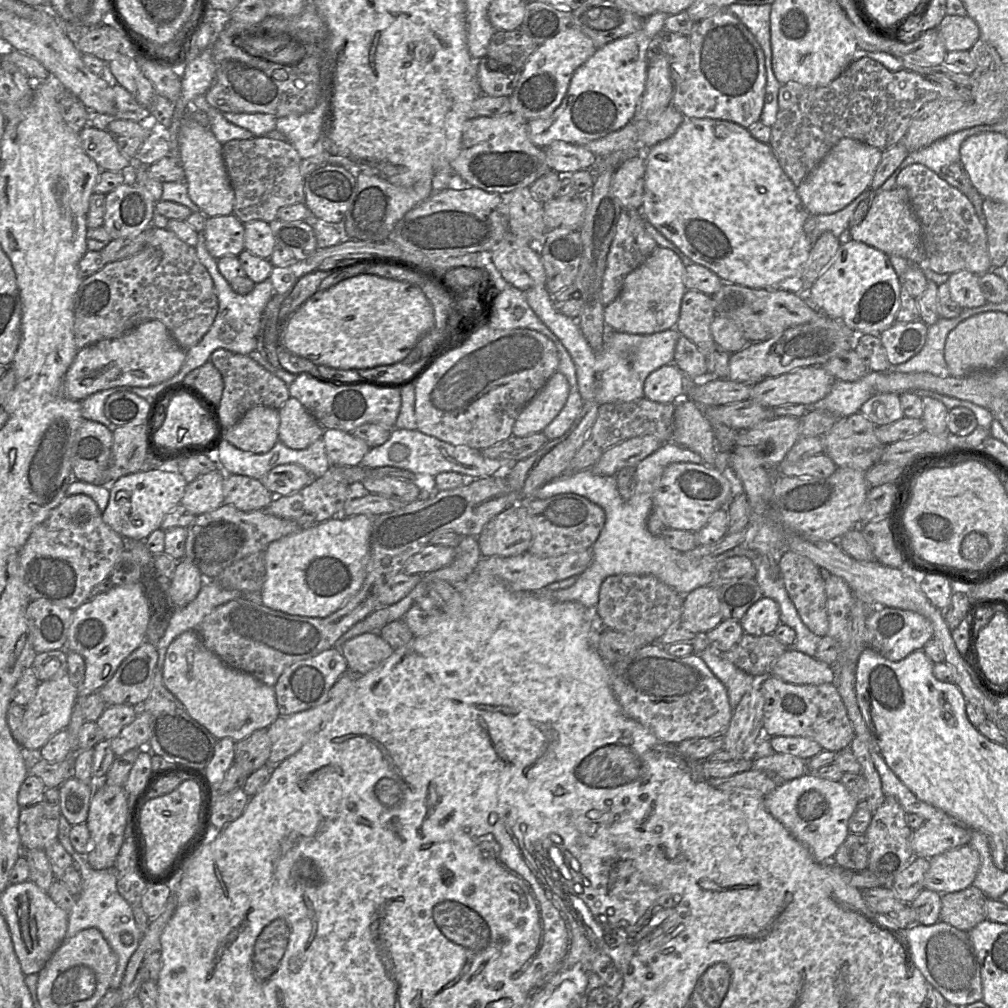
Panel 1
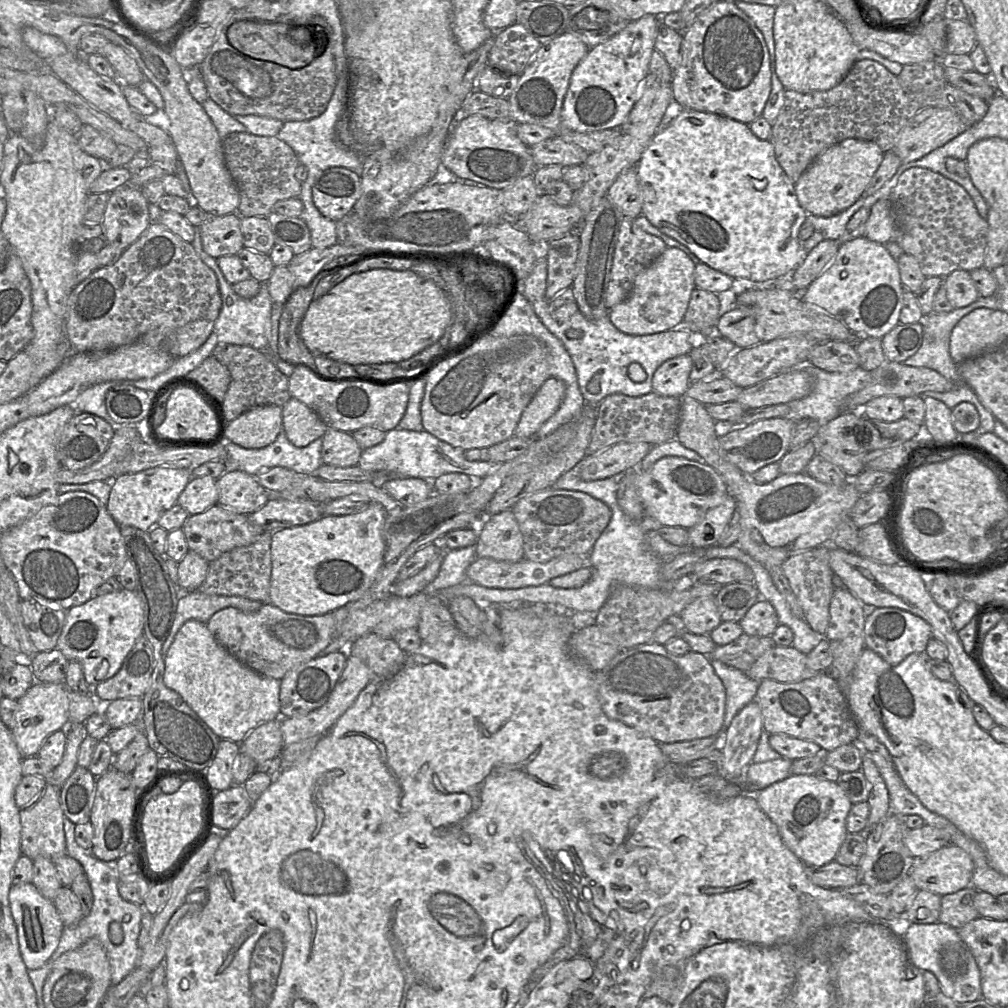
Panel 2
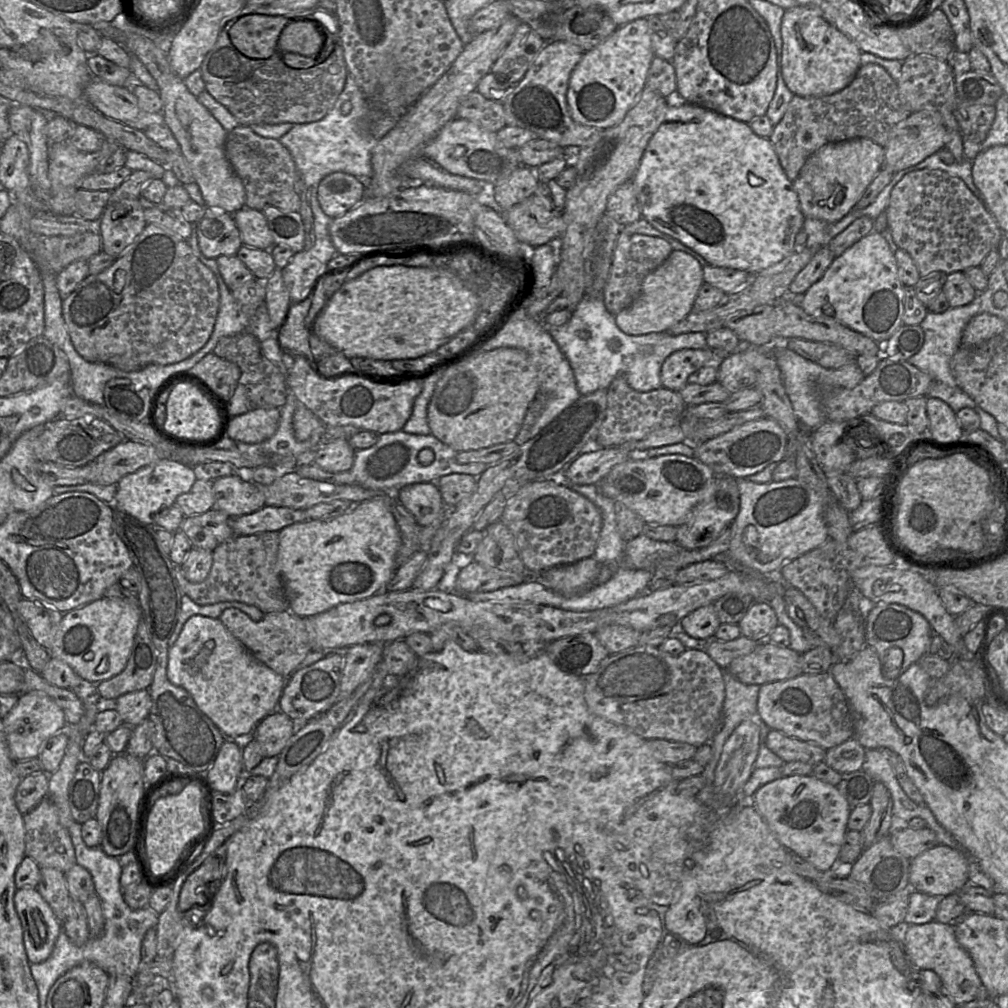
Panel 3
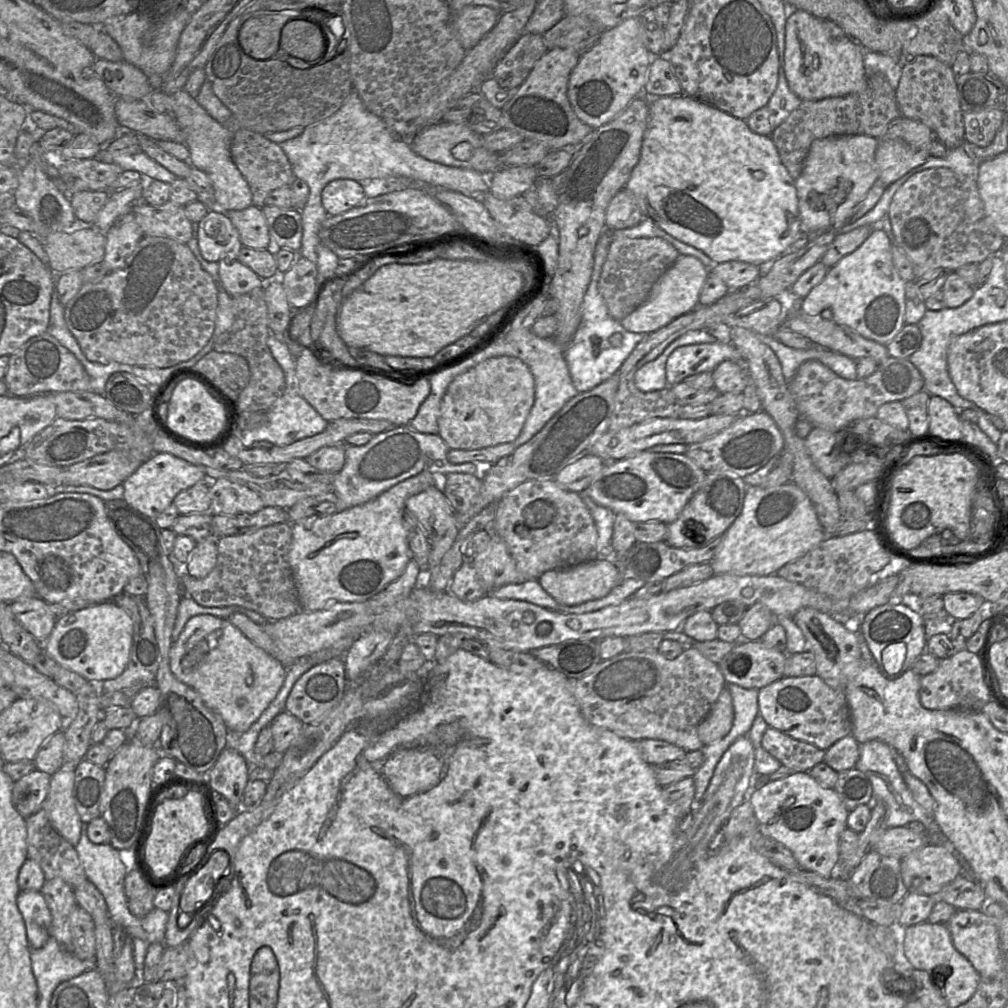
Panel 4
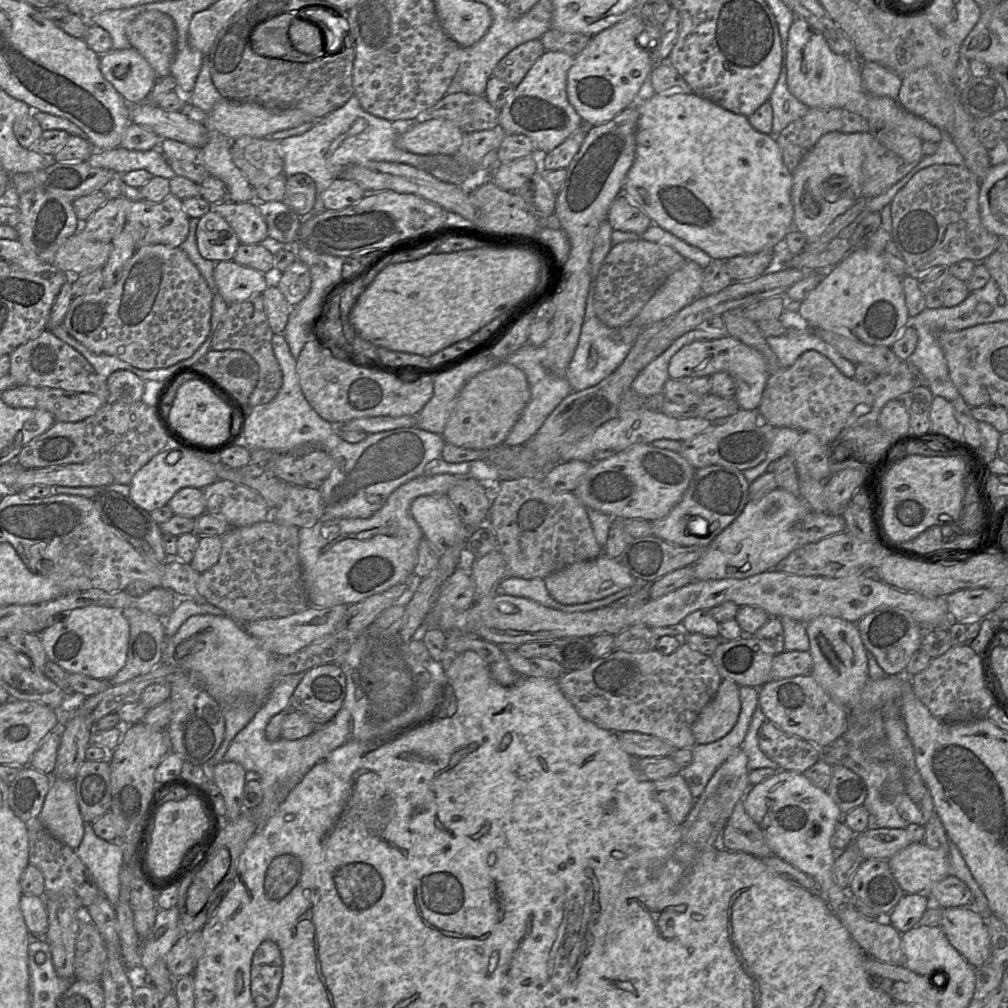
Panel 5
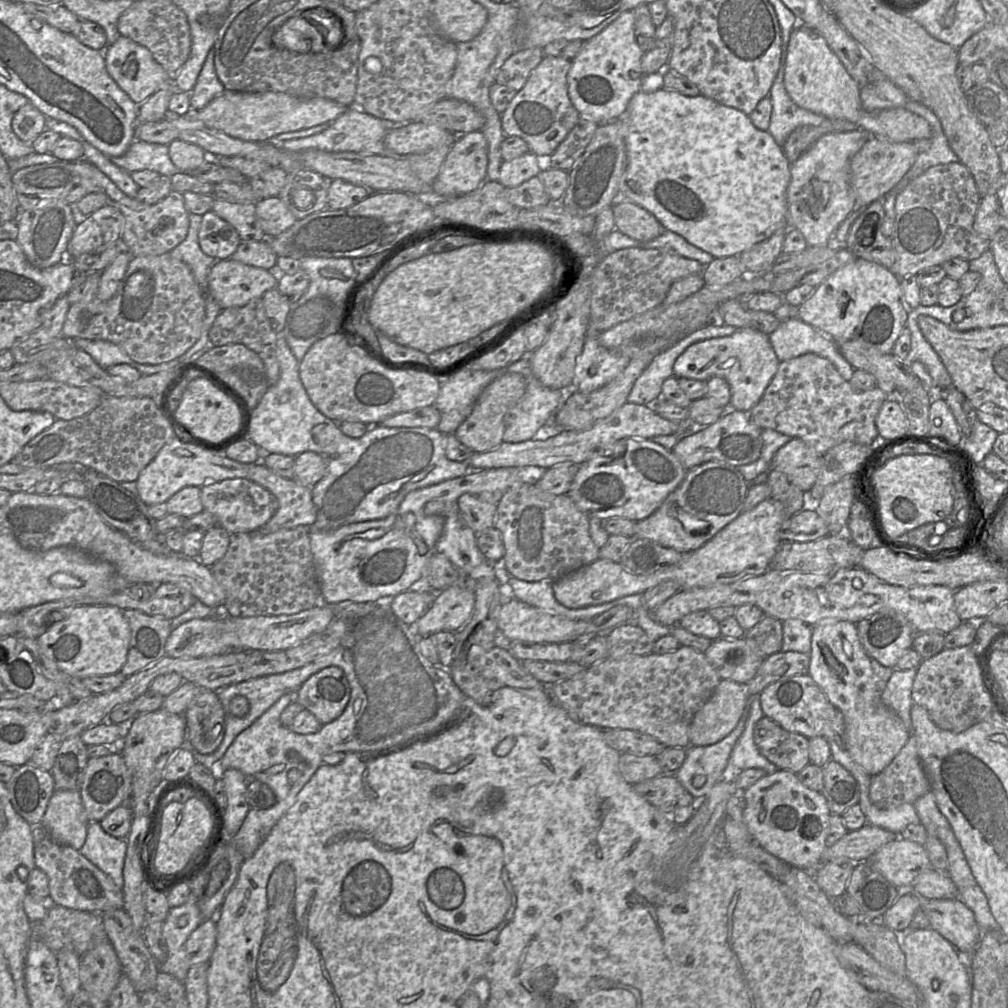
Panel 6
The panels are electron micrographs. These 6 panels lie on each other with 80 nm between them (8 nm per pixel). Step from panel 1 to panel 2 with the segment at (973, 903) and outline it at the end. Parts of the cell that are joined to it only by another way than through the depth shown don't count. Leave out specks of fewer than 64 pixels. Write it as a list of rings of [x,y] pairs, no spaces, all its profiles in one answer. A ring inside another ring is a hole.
[[[969,886],[955,893],[941,896],[939,922],[958,930],[968,922],[978,918],[980,914],[974,906],[976,892],[975,887]]]

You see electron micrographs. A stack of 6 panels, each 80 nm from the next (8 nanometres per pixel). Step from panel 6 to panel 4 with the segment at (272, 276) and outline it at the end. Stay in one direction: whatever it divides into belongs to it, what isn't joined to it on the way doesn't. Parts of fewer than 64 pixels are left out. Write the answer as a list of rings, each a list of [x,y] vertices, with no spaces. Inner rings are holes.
[[[220,260],[219,277],[224,289],[231,295],[245,294],[254,288],[264,287],[265,281],[252,269],[236,260]]]

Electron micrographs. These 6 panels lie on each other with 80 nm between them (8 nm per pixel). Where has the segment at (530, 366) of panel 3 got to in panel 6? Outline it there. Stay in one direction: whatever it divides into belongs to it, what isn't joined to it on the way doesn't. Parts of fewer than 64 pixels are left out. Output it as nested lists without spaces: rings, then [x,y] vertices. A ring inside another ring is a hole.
[[[506,373],[492,381],[479,395],[469,416],[458,426],[454,435],[473,452],[489,451],[503,440],[505,415],[523,397],[526,390],[525,378],[519,373]]]

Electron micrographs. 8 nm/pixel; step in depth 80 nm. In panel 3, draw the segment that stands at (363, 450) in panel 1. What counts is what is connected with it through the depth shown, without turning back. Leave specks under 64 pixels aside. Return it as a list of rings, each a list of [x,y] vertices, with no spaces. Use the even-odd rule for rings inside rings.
[[[335,439],[321,446],[314,458],[314,464],[329,472],[349,471],[354,463],[355,449],[349,444],[349,439]]]

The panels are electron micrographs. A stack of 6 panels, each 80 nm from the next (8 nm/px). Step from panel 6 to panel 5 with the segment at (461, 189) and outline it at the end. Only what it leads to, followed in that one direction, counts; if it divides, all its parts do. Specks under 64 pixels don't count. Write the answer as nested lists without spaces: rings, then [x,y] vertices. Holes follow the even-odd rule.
[[[500,125],[488,130],[464,133],[461,146],[452,156],[452,163],[447,164],[445,169],[435,168],[430,173],[442,181],[459,185],[481,169],[484,156],[492,150],[498,150],[506,135]]]

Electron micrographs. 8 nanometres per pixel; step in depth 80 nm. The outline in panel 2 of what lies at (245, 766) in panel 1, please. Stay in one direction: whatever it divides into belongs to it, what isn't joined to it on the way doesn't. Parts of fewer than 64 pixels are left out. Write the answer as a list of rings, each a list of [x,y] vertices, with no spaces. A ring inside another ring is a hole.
[[[280,719],[270,720],[257,726],[239,745],[240,752],[252,758],[257,764],[279,757],[283,749]]]

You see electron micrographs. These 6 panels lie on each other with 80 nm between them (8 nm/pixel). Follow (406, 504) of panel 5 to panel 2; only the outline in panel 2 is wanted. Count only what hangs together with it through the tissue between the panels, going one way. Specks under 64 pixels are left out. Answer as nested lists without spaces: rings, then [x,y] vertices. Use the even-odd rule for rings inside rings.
[[[378,503],[344,516],[322,516],[309,524],[283,528],[272,533],[269,603],[282,611],[303,616],[323,615],[359,599],[372,584],[383,563],[382,535],[386,511]]]

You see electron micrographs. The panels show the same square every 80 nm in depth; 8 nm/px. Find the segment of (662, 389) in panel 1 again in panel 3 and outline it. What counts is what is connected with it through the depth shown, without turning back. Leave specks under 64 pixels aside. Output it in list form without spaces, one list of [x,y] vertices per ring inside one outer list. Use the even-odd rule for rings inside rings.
[[[707,347],[678,350],[668,356],[662,364],[662,387],[679,392],[688,383],[691,374],[708,364],[715,364],[717,367],[717,363],[717,355]]]

